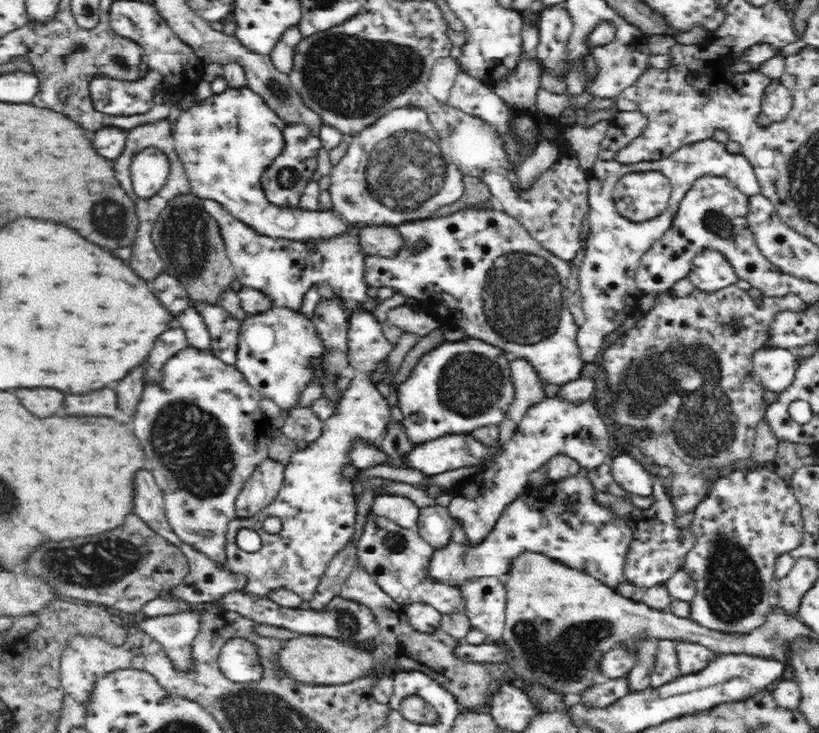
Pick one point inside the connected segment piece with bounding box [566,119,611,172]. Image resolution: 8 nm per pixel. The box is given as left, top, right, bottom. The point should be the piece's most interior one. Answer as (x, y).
(585, 142)

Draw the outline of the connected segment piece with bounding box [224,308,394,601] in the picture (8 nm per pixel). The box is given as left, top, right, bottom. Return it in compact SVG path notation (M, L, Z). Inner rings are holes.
M357 308L348 311L348 358L350 384L344 390L340 408L324 421L322 434L318 440L298 449L285 466L284 480L279 494L256 517L236 518L225 532L224 565L232 572L242 573L247 578L244 591L268 597L268 591L288 588L300 595L302 600L310 600L318 586L319 578L330 559L351 540L356 519L356 495L353 481L342 475L342 469L349 464L346 451L355 439L373 443L386 434L392 422L392 412L388 398L384 398L375 382L375 373L393 352L392 345L370 311ZM276 517L282 521L278 533L268 533L263 529L264 521ZM241 528L255 530L262 539L260 552L248 554L236 546L236 534Z

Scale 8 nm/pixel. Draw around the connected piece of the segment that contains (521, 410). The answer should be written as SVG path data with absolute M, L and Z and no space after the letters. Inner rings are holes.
M516 358L509 362L510 373L515 389L514 400L509 404L506 420L502 420L499 427L498 444L506 444L516 434L522 418L528 414L530 408L546 400L543 380L537 371L524 358Z

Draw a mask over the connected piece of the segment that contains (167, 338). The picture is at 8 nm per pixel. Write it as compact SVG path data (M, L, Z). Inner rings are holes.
M178 324L165 330L154 340L154 348L150 352L150 364L144 382L156 381L162 378L162 365L179 350L190 347L186 331Z

